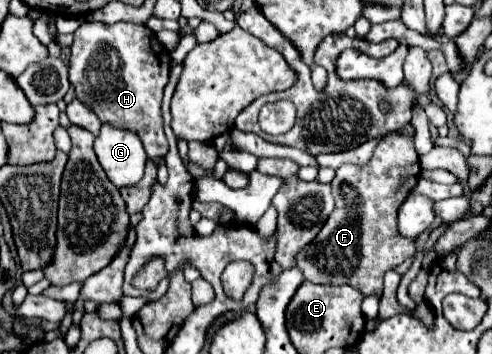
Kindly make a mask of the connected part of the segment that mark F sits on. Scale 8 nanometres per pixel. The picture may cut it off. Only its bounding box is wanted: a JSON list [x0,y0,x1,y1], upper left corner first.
[295,130,421,296]

